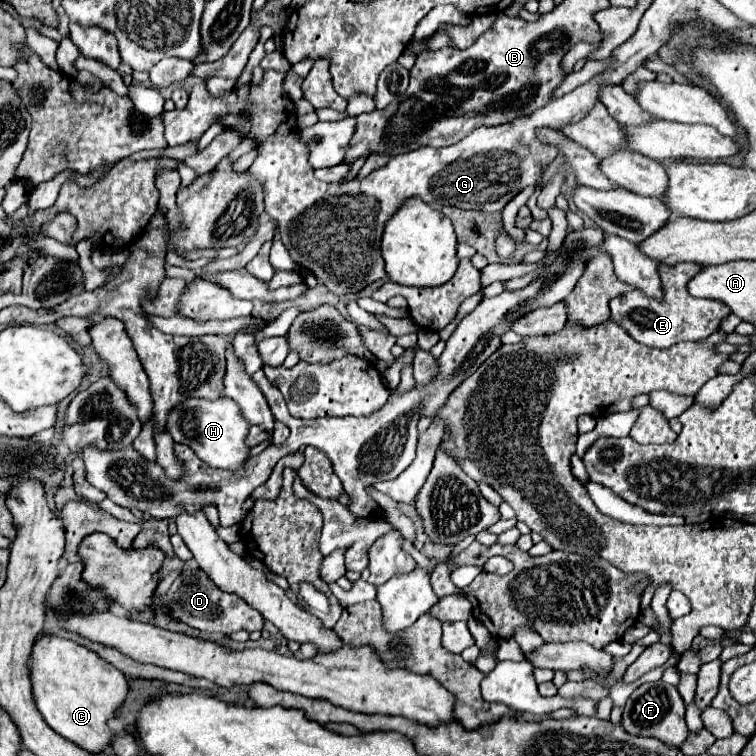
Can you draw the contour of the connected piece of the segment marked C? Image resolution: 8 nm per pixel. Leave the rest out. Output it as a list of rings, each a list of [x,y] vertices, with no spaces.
[[[55,634],[37,636],[29,656],[29,672],[35,706],[43,720],[63,738],[87,748],[87,752],[105,750],[113,738],[107,720],[115,716],[115,710],[127,696],[127,678],[123,672],[87,646]]]

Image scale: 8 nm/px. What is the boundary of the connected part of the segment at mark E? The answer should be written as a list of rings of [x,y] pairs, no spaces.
[[[659,264],[661,268],[661,280],[665,284],[665,300],[657,302],[657,300],[647,300],[647,296],[641,296],[641,292],[627,292],[625,296],[619,296],[619,298],[613,298],[609,308],[611,308],[611,320],[617,322],[621,328],[625,328],[637,342],[649,346],[649,348],[671,348],[679,342],[685,342],[685,340],[705,340],[709,338],[713,332],[719,330],[719,324],[731,314],[729,308],[725,308],[725,304],[717,302],[717,300],[705,300],[705,298],[693,298],[687,294],[687,280],[691,276],[697,274],[697,270],[701,268],[699,264],[675,264],[675,266],[665,266],[665,264]]]

